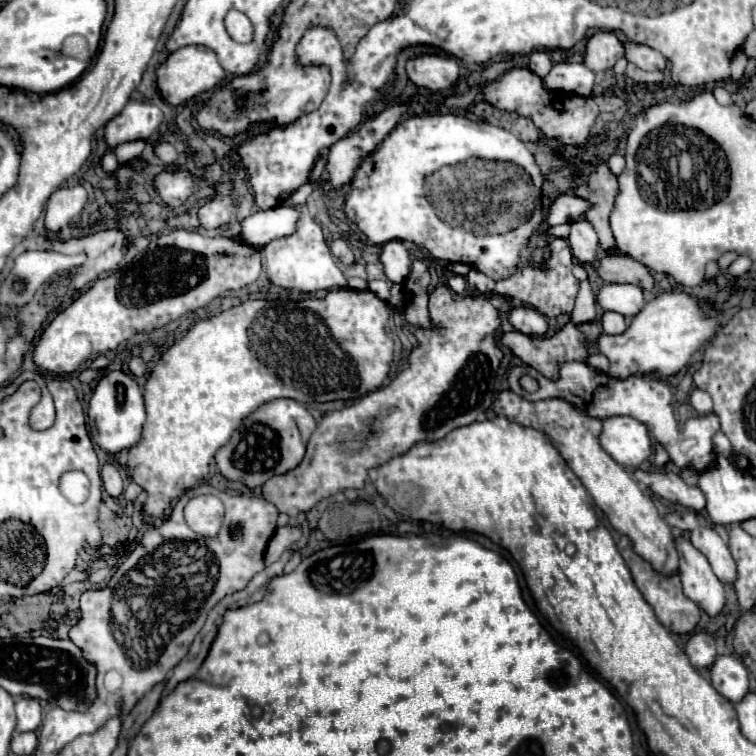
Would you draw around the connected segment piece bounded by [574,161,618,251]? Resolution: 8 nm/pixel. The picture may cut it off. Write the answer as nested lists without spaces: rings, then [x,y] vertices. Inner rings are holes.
[[[574,161],[576,167],[582,171],[582,175],[574,181],[576,195],[596,201],[596,205],[586,213],[586,221],[592,223],[592,227],[598,233],[600,247],[604,251],[612,251],[616,247],[616,239],[610,229],[610,213],[614,207],[614,199],[618,195],[618,183],[616,177],[610,173],[608,165],[584,165],[580,161]]]

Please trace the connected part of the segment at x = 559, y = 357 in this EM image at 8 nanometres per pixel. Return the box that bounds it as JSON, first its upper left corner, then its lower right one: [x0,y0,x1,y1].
[502,321,588,379]

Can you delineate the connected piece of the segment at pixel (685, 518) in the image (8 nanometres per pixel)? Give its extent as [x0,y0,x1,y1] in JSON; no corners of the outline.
[664,511,736,583]

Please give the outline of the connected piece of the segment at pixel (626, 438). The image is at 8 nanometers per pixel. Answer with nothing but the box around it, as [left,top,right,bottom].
[600,417,654,469]

